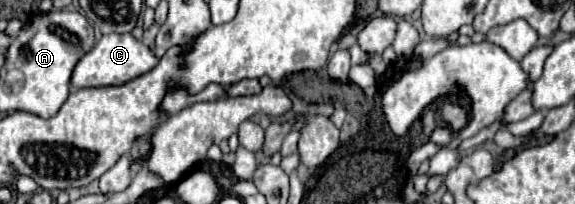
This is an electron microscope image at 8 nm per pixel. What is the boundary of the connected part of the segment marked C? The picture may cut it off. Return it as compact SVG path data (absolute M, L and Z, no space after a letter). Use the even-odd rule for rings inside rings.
M107 34L77 62L71 76L71 88L87 88L87 86L111 86L111 82L127 82L127 78L137 78L147 70L155 68L157 56L131 34Z

